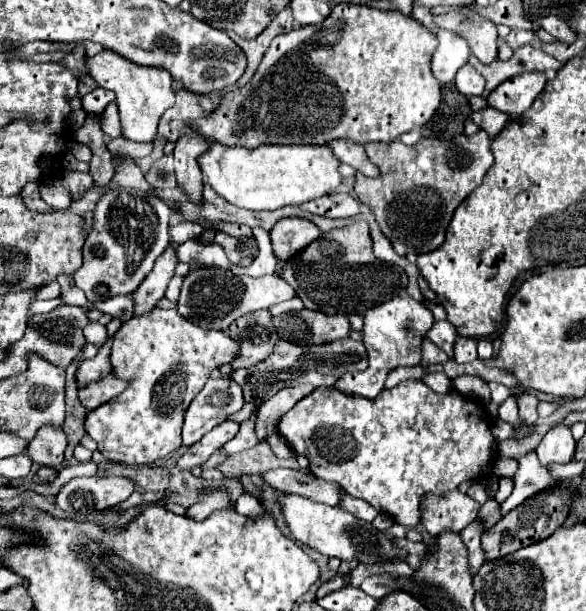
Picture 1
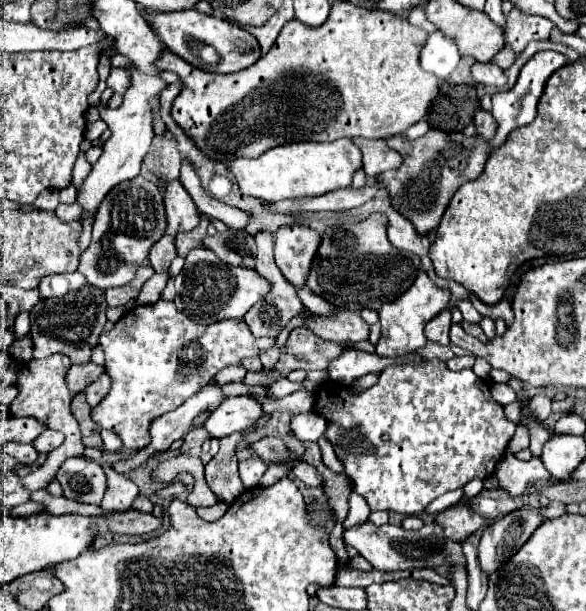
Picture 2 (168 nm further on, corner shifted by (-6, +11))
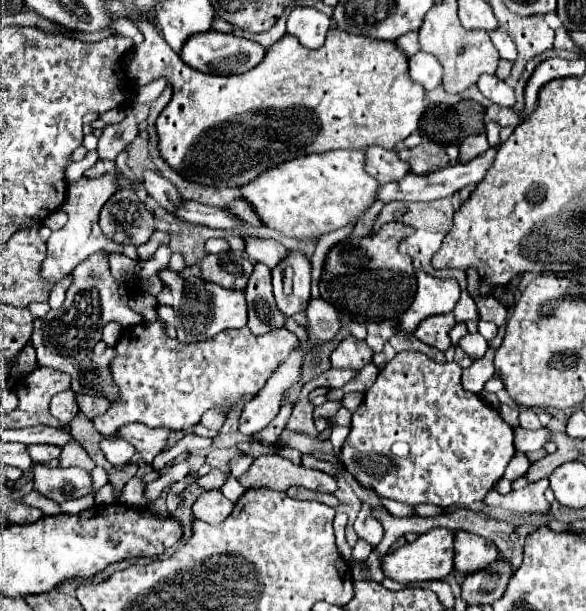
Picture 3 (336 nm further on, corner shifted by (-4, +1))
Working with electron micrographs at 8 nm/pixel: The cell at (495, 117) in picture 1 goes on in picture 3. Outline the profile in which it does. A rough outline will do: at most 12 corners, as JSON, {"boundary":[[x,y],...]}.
{"boundary":[[485,134],[467,136],[459,144],[459,162],[489,150]]}

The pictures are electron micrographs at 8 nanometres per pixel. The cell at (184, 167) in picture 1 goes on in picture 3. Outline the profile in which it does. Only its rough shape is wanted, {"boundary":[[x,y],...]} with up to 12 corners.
{"boundary":[[243,238],[253,262],[271,270],[285,260],[287,248],[263,238]]}

